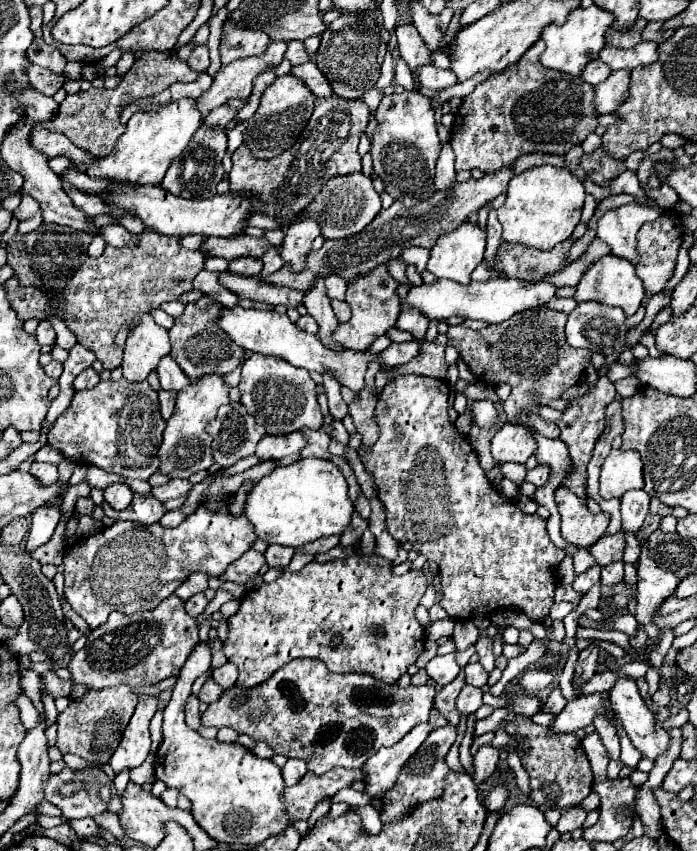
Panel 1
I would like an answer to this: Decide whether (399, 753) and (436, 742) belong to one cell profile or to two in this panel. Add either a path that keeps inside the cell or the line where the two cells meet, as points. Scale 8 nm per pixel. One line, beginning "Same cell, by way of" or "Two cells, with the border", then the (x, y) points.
Two cells, with the border (379, 801), (396, 784), (404, 764), (407, 764), (407, 761), (418, 751), (418, 748), (424, 743), (430, 732), (436, 728), (447, 726), (449, 723)

